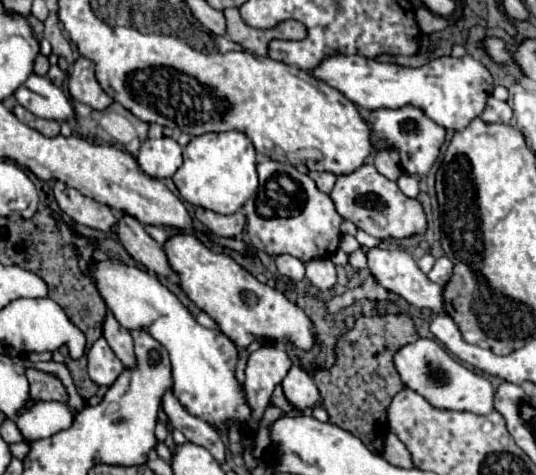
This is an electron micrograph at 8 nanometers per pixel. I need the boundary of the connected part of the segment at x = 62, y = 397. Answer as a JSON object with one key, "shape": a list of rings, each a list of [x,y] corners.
{"shape":[[[29,369],[27,371],[27,379],[31,383],[31,401],[37,399],[53,399],[53,401],[67,401],[67,393],[65,387],[61,385],[61,381],[49,373],[37,371],[37,369]]]}

